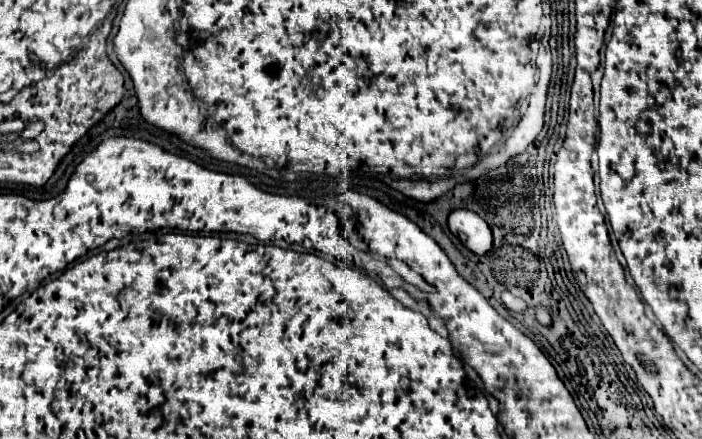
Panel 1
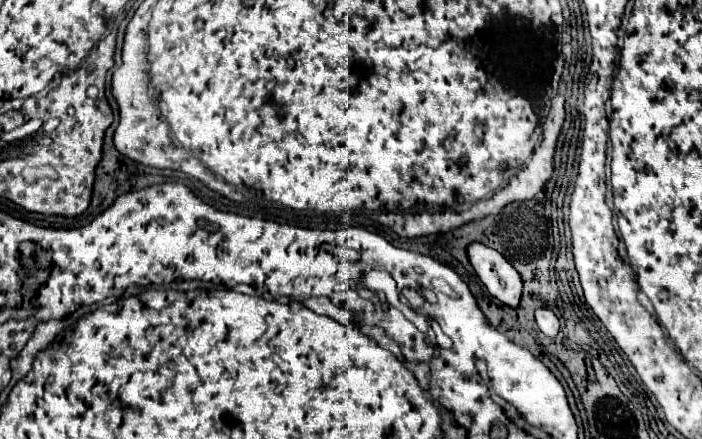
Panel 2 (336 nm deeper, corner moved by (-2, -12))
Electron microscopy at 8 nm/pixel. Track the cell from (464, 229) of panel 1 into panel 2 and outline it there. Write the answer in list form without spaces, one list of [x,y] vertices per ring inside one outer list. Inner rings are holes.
[[[474,242],[468,246],[468,258],[474,272],[494,298],[510,308],[520,304],[522,278],[498,250]]]

